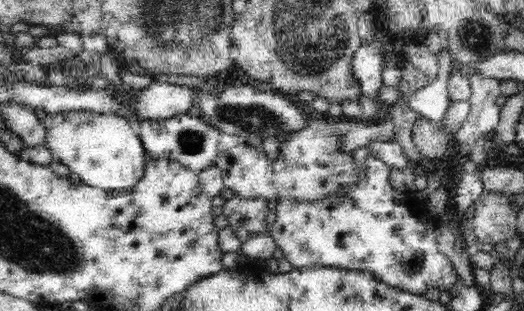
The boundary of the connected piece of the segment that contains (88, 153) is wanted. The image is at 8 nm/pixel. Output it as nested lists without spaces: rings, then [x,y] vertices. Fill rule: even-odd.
[[[70,111],[48,113],[44,119],[48,149],[54,160],[69,167],[76,182],[112,192],[135,187],[144,175],[147,153],[128,119],[113,113]]]

